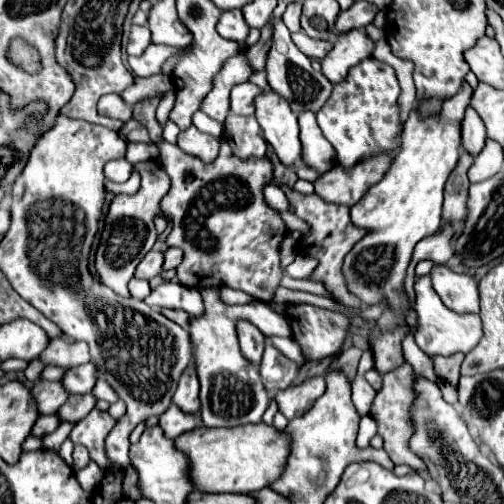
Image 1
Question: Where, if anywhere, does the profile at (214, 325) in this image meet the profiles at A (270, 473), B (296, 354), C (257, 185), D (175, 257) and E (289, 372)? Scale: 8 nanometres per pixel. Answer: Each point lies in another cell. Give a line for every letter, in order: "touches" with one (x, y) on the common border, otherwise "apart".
A: touches (231, 426)
B: touches (281, 337)
C: touches (209, 287)
D: apart
E: touches (265, 388)

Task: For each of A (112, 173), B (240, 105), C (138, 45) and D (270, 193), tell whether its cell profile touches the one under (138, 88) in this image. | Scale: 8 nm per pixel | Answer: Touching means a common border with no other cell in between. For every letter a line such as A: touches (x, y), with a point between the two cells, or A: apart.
A: apart
B: apart
C: apart
D: apart

